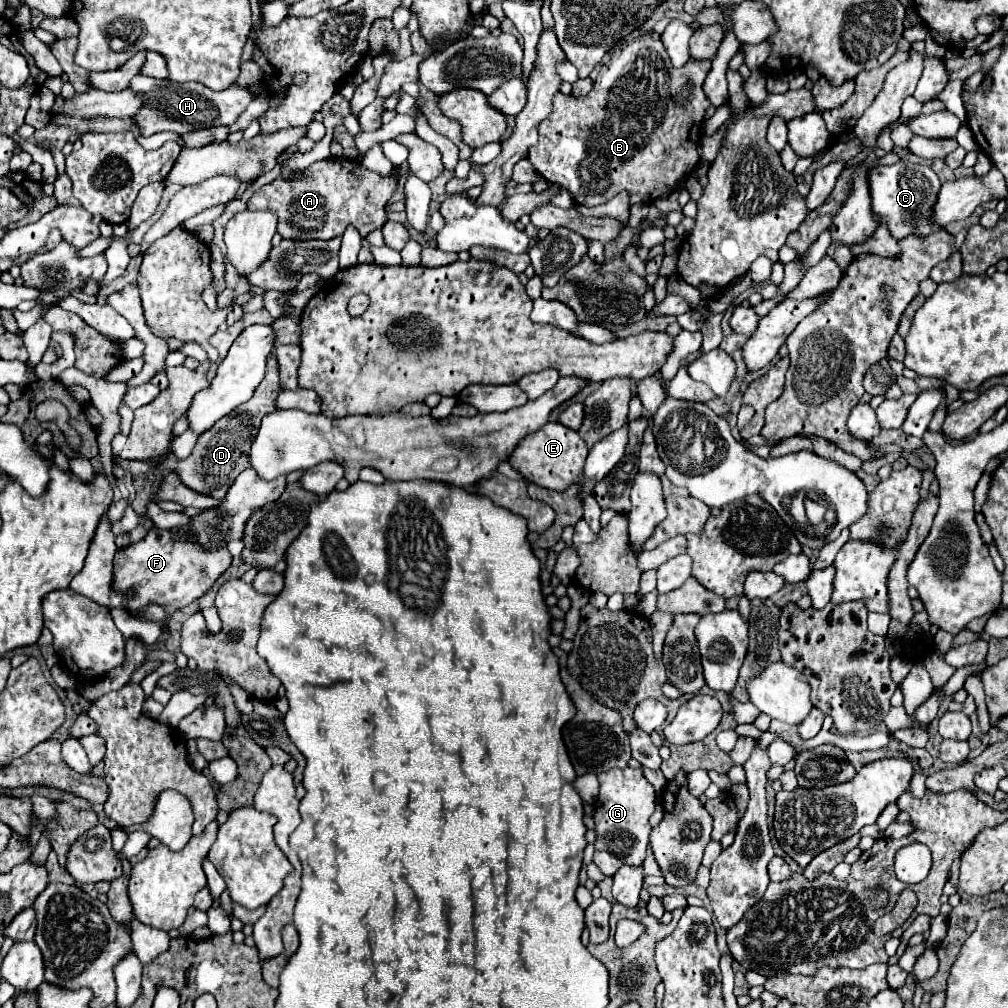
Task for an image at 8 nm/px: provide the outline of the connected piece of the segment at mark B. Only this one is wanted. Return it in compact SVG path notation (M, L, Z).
M650 32L650 34L644 34L640 36L638 40L630 40L626 44L622 44L622 48L610 58L610 62L606 62L600 72L598 72L598 78L594 80L594 88L590 94L586 96L566 96L562 92L558 92L554 96L554 112L540 122L538 126L538 134L540 134L540 140L530 148L528 152L528 158L530 162L534 164L534 168L548 180L548 182L558 182L560 186L564 186L578 204L582 206L600 206L604 202L608 202L610 198L614 198L618 192L622 190L628 190L630 192L630 204L636 204L636 202L642 202L642 204L650 204L662 196L666 196L664 192L668 190L676 190L690 172L694 172L694 168L698 166L700 162L700 156L698 156L698 146L700 146L700 138L702 138L702 122L704 122L704 114L710 106L710 100L708 96L704 94L702 90L702 84L710 72L710 60L702 60L702 62L694 62L694 58L690 58L686 62L686 66L682 68L674 68L670 66L670 58L666 58L666 50L662 46L662 36L656 34L656 32Z

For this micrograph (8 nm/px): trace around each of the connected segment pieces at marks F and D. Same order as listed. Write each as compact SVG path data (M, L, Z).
M152 528L146 538L116 552L114 586L118 586L118 590L134 588L134 598L130 600L130 610L134 612L144 608L148 602L154 602L160 604L166 614L172 614L174 610L184 608L196 598L204 596L230 566L230 562L232 556L226 548L206 552L186 536L176 538L168 530Z
M270 354L268 364L266 364L266 376L264 376L264 380L260 382L258 390L254 390L254 396L252 396L248 402L244 402L242 406L238 406L238 410L232 410L230 414L226 414L226 418L220 418L210 430L206 430L204 434L200 434L200 436L198 436L198 442L196 442L196 446L194 446L194 450L192 450L192 454L190 454L190 458L178 460L178 458L174 458L174 454L172 454L172 456L168 456L168 458L156 468L156 472L150 474L148 478L134 476L136 500L134 500L132 508L134 508L136 512L142 512L142 514L144 514L144 512L146 512L144 506L146 506L146 502L150 502L150 500L154 498L154 492L156 492L156 488L158 488L160 478L162 478L166 472L170 472L170 470L178 472L180 480L182 480L186 486L190 486L192 490L202 492L202 494L210 494L210 496L222 500L222 498L226 496L228 488L232 486L232 482L236 480L236 476L238 476L242 470L248 468L250 446L252 446L252 442L254 442L254 438L256 438L256 434L258 434L260 420L262 420L266 414L270 414L270 412L276 410L274 400L276 400L278 390L280 390L278 362L276 362L276 356Z

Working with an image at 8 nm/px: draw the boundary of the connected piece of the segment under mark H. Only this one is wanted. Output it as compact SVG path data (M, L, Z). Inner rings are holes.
M174 82L168 88L146 92L146 106L134 118L138 120L138 128L142 130L142 136L152 136L164 130L186 134L210 126L232 126L234 120L248 108L248 104L254 98L258 96L242 86L230 86L228 90L214 92L200 82L184 82L184 84Z

